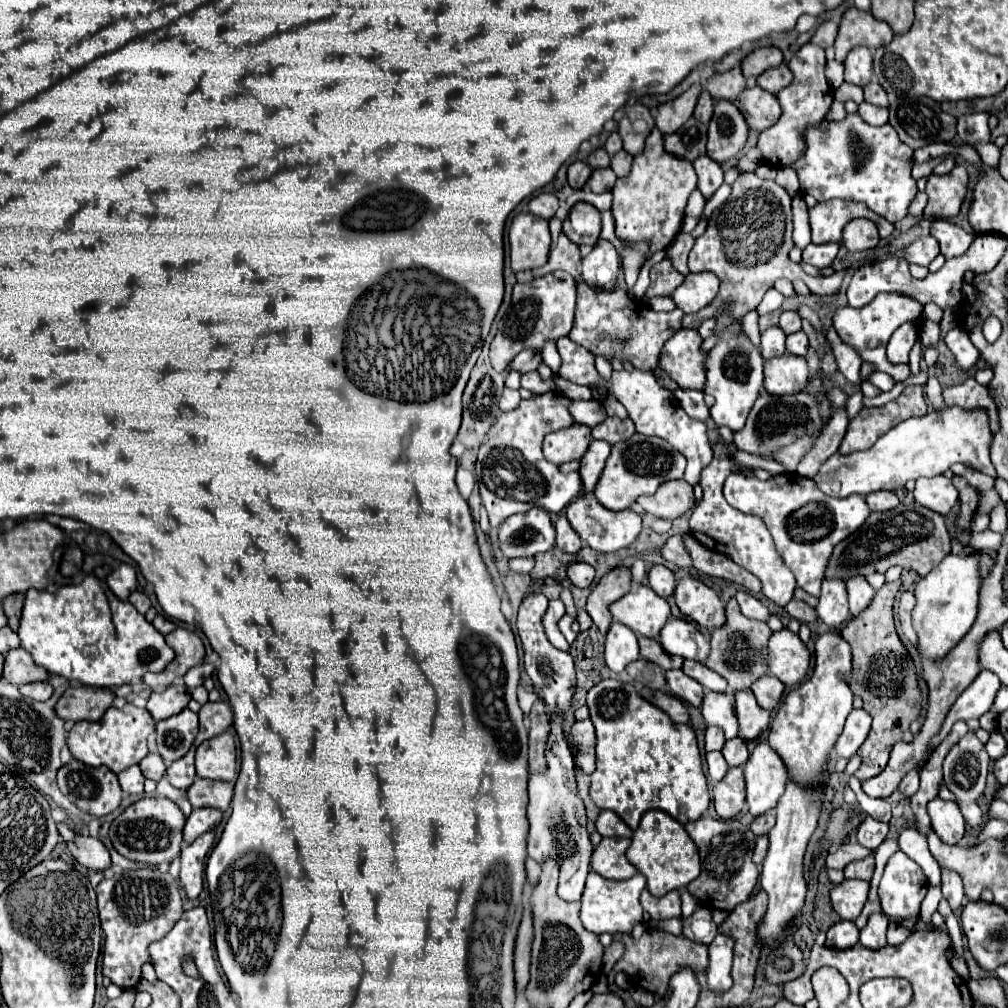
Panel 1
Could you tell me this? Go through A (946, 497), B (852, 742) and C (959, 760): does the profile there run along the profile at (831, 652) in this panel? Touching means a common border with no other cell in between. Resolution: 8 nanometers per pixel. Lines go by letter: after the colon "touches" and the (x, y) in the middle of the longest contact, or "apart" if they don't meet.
A: apart
B: touches (841, 731)
C: apart

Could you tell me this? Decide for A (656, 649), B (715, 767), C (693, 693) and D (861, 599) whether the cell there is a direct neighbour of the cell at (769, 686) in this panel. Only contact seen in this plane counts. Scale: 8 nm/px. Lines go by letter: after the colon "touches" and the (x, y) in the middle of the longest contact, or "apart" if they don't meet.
A: apart
B: apart
C: apart
D: apart

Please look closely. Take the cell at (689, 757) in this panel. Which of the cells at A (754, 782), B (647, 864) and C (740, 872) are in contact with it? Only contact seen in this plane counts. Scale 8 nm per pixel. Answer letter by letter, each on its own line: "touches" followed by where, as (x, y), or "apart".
A: apart
B: touches (662, 811)
C: touches (695, 819)

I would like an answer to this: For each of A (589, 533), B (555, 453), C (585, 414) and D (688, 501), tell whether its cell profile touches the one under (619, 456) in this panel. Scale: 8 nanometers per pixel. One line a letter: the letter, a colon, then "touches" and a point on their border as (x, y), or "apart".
A: touches (605, 506)
B: apart
C: apart
D: touches (658, 486)

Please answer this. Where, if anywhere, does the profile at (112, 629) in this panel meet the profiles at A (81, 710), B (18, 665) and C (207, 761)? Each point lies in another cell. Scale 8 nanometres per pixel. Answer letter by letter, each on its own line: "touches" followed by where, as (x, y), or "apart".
A: touches (91, 686)
B: touches (35, 661)
C: apart

